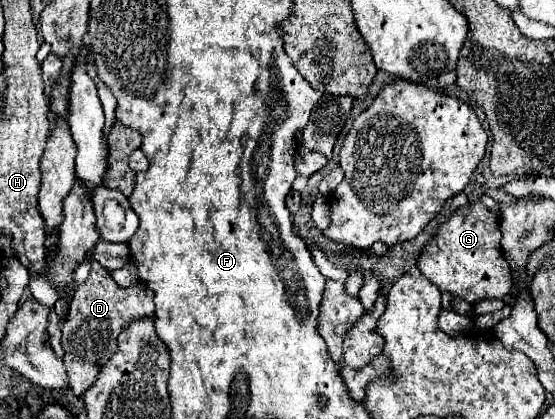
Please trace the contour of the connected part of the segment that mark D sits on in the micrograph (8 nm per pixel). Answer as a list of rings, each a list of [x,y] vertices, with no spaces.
[[[98,262],[92,264],[90,276],[82,286],[76,288],[74,298],[70,300],[66,322],[62,324],[64,366],[68,374],[68,388],[72,394],[80,396],[84,388],[92,386],[100,366],[108,362],[108,358],[112,358],[112,354],[116,352],[116,338],[124,322],[154,314],[152,298],[152,290],[148,290],[146,286],[138,284],[130,288],[120,288],[106,268],[102,268]]]

